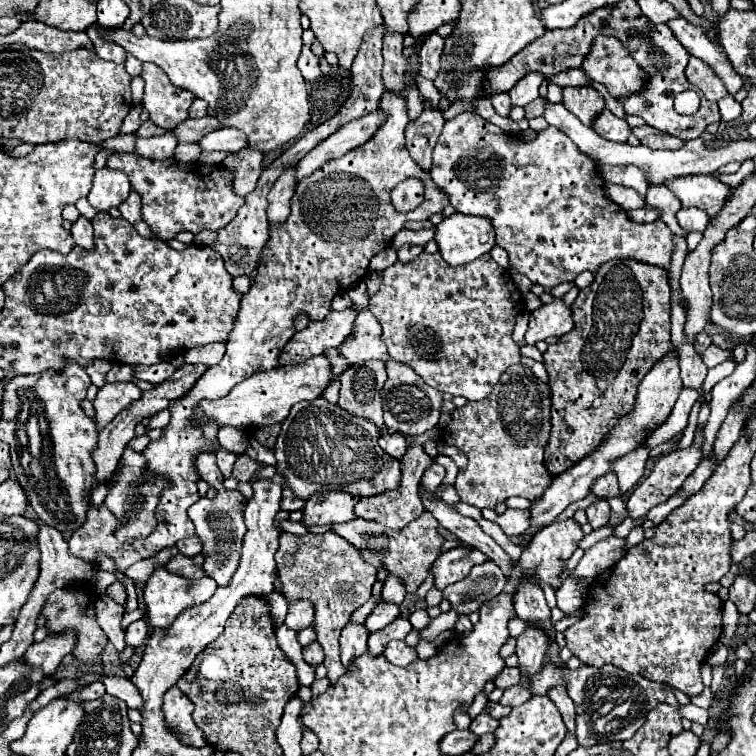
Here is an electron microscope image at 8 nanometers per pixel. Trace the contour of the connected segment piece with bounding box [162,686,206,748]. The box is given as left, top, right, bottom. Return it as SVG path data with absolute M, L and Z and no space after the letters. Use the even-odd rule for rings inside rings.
M174 686L172 690L168 690L164 694L164 704L162 704L162 710L164 710L164 716L166 716L166 722L170 726L174 726L182 736L182 744L186 746L206 746L206 740L202 736L202 730L196 728L194 720L192 720L192 710L194 710L194 704L186 698L186 694Z

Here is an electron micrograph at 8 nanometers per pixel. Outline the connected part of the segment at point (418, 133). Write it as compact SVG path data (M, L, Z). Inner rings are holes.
M424 98L422 104L424 104L424 110L420 112L418 120L408 122L406 126L406 148L420 168L430 170L432 168L432 148L442 132L444 116L440 108L434 108L430 104L428 98Z

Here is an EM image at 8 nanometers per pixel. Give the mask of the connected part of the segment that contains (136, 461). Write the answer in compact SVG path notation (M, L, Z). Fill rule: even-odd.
M124 450L122 454L122 472L114 484L114 488L110 490L110 494L106 496L104 504L108 510L112 510L118 520L124 524L124 528L116 530L116 538L118 540L128 540L128 538L144 538L152 532L152 528L156 526L156 518L154 518L154 508L158 504L158 496L160 492L168 486L164 478L154 478L154 476L144 476L144 466L146 460L142 454L134 452L134 450Z

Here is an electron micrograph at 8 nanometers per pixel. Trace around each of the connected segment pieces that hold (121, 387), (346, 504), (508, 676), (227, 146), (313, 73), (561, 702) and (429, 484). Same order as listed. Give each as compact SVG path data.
M110 382L104 388L98 390L94 404L96 416L94 422L100 428L104 428L118 412L128 408L128 404L140 400L142 390L134 382Z
M324 492L306 500L304 504L304 524L306 526L326 526L332 522L348 522L354 518L356 496L348 492Z
M506 666L506 668L500 672L500 676L496 676L494 684L496 684L496 688L500 688L500 690L506 690L506 688L510 688L510 686L520 684L520 670Z
M218 128L216 132L210 132L208 136L202 136L202 140L196 142L202 150L220 150L220 152L238 152L246 148L246 136L244 132L236 128Z
M308 46L302 48L302 54L298 58L298 68L300 68L300 72L308 84L318 84L322 80L318 58L312 54L312 50Z
M560 684L560 686L552 688L552 690L548 692L548 696L550 696L550 700L558 706L558 710L560 710L562 718L564 718L564 724L566 724L566 728L568 728L568 732L574 734L574 732L576 732L576 712L574 712L572 698L566 694L566 686Z
M434 462L434 464L424 472L424 476L422 476L422 480L420 480L420 490L436 492L438 486L440 486L440 482L442 482L442 478L444 478L444 466L440 466L440 464Z

